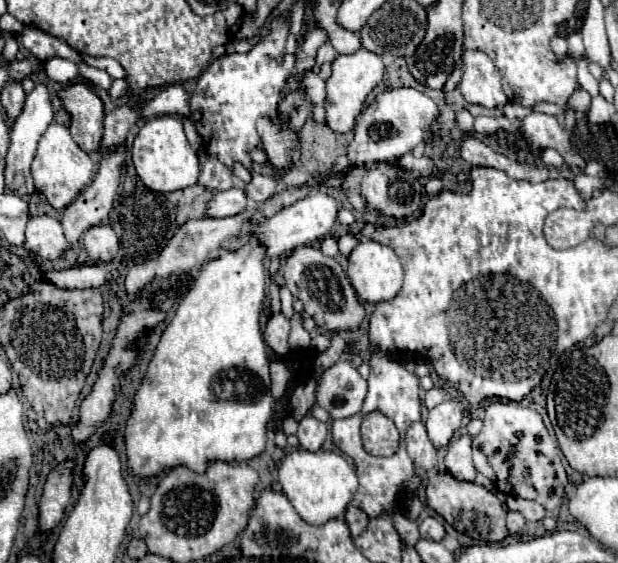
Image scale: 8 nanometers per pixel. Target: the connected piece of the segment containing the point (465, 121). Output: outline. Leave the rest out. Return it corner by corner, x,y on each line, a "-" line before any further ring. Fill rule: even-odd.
460,109
458,111
458,115
456,115
456,121
458,121
458,127
462,129
462,131
466,131
466,133
470,133
472,131
472,123
474,123
474,117
466,111
466,109

